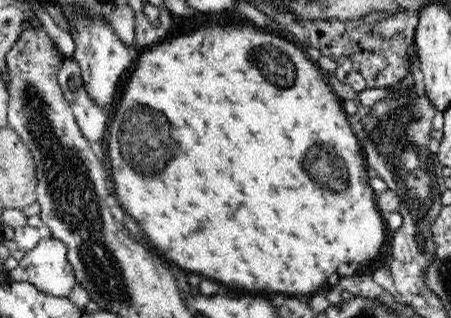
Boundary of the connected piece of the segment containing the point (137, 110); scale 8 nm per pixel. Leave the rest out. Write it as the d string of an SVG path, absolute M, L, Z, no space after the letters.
M212 24L186 36L172 40L166 38L164 42L144 50L135 60L138 62L134 72L131 71L128 76L130 82L121 88L116 106L109 115L108 156L118 203L126 214L136 218L138 224L148 230L146 236L150 244L160 246L160 252L166 258L190 272L204 274L232 288L240 288L239 292L266 296L270 296L270 292L284 292L303 299L309 299L311 295L321 292L322 286L328 286L328 276L336 274L339 265L356 262L365 266L380 258L388 238L386 226L382 225L386 218L376 205L377 196L369 184L369 168L361 143L352 132L349 116L342 107L342 98L329 85L318 63L308 57L297 41L268 28Z

